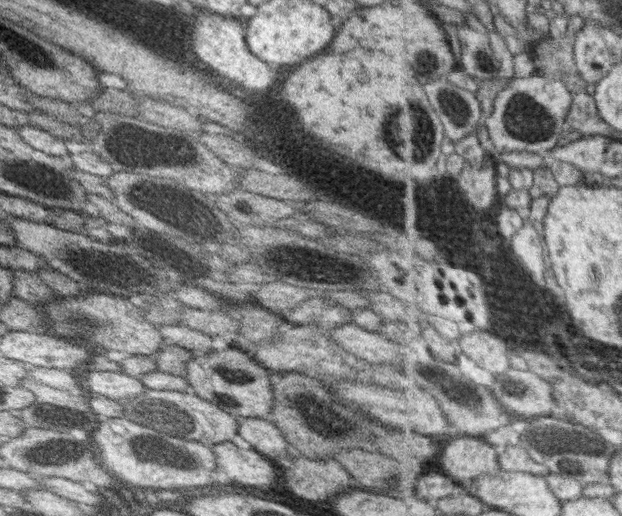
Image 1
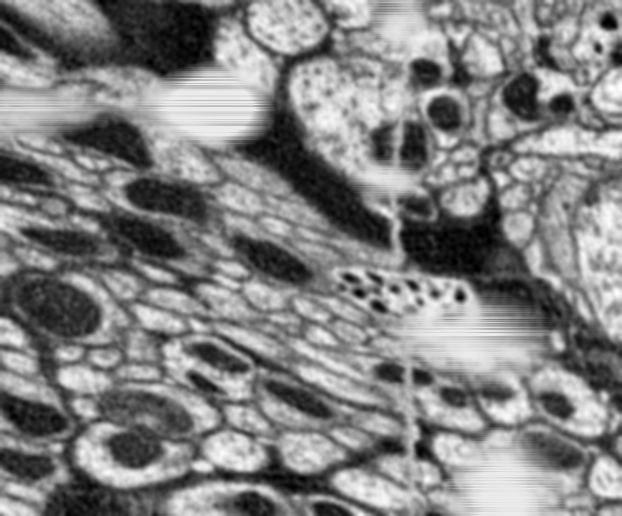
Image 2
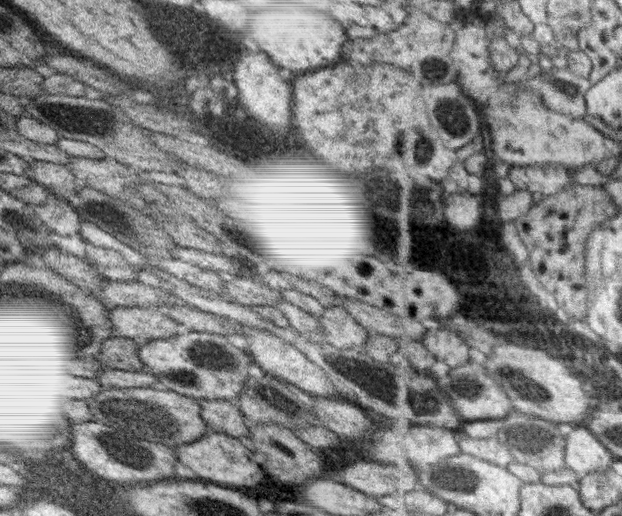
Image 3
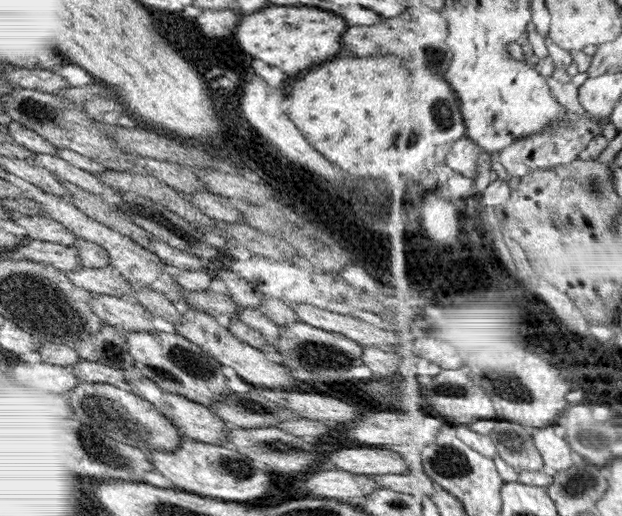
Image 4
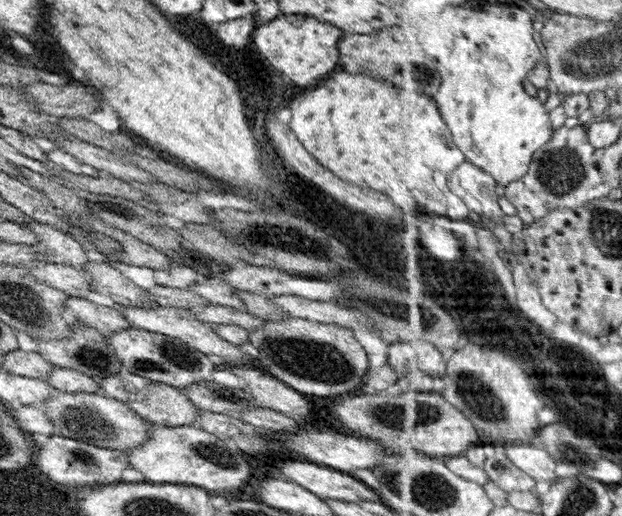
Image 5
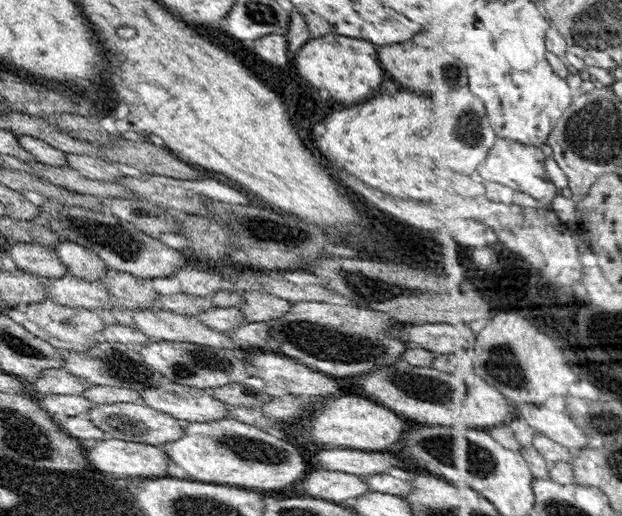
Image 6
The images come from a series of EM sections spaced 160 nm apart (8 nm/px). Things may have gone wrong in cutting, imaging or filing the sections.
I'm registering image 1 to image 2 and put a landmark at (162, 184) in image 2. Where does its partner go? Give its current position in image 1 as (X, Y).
(150, 187)

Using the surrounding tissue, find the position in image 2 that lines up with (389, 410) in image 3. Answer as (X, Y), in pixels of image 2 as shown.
(397, 406)

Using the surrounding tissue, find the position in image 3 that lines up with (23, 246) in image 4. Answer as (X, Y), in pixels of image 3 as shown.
(9, 244)

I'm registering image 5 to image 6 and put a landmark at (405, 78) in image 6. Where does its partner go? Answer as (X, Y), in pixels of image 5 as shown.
(373, 68)

